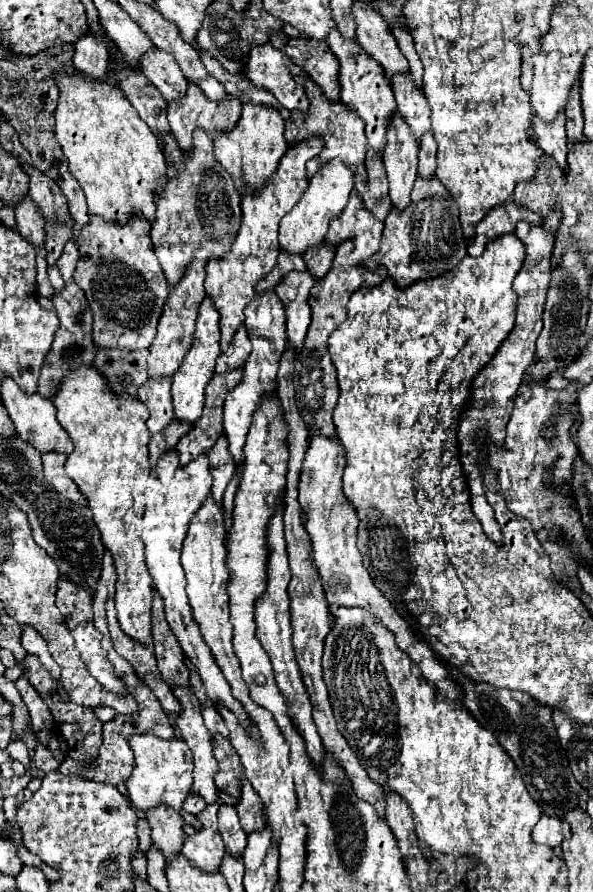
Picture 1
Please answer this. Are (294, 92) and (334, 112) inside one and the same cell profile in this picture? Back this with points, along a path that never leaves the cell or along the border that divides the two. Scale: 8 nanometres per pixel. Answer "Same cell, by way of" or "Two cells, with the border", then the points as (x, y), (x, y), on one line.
Two cells, with the border (294, 110), (301, 111), (302, 113), (306, 114), (307, 110), (309, 109), (309, 99), (302, 85)

